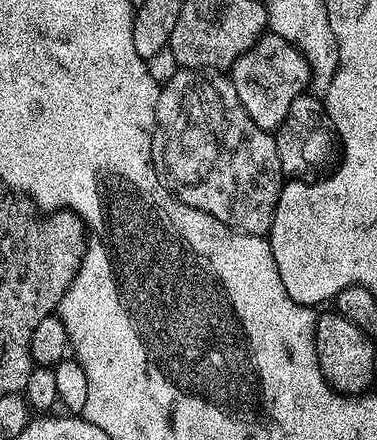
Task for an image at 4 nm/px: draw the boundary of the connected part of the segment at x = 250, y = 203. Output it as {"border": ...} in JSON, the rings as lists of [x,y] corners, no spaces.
{"border":[[[182,68],[176,72],[170,75],[169,82],[161,85],[157,104],[157,124],[163,129],[165,125],[165,146],[159,149],[159,173],[164,184],[180,201],[207,211],[207,215],[219,219],[219,223],[240,233],[265,237],[283,184],[276,136],[255,127],[251,115],[247,115],[243,103],[239,103],[232,80],[224,72]]]}

